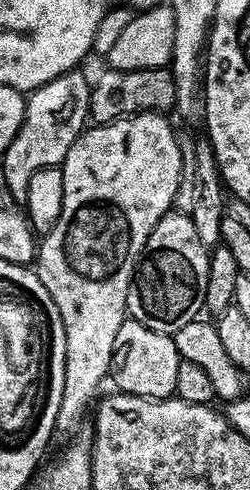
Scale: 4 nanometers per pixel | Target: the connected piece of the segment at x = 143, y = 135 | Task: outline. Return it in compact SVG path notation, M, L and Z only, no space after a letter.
M136 112L110 124L87 127L60 166L64 174L64 210L60 210L60 222L41 237L36 248L38 277L48 294L52 294L56 310L60 310L66 335L64 394L54 423L55 441L69 441L83 427L82 419L87 419L102 379L111 375L116 334L128 319L126 299L134 279L134 266L142 257L156 222L174 207L173 195L181 182L181 146L179 133L174 133L166 118L160 112Z

